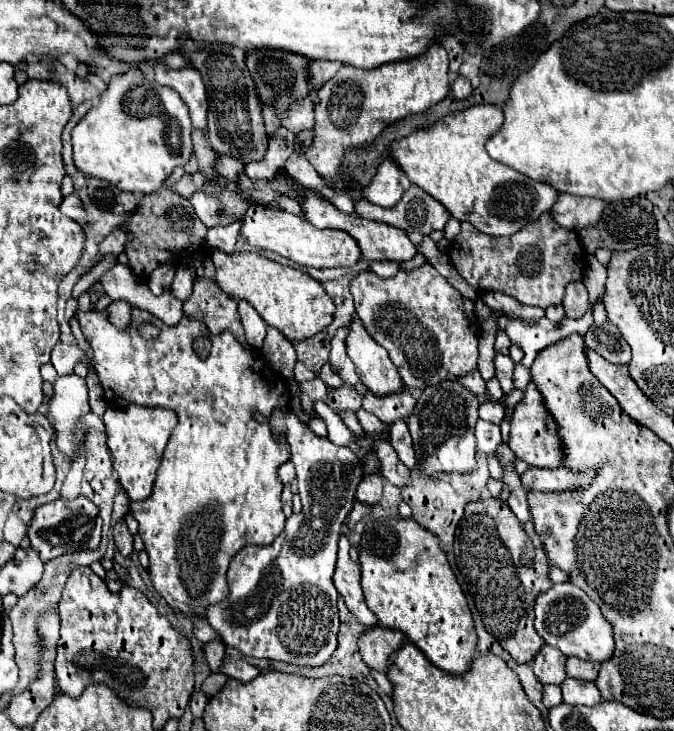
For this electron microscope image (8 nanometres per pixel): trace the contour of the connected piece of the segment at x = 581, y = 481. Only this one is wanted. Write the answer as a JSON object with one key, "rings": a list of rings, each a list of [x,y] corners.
{"rings":[[[528,468],[520,480],[526,492],[558,492],[578,486],[586,488],[592,476],[592,472],[580,474],[566,468]]]}

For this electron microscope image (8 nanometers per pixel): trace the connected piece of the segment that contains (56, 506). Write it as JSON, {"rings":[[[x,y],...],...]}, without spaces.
{"rings":[[[78,496],[76,500],[58,498],[50,504],[42,504],[36,508],[34,518],[30,520],[28,526],[28,538],[30,546],[36,548],[36,552],[40,552],[40,560],[48,562],[68,552],[98,548],[100,530],[102,530],[102,520],[98,516],[98,508],[88,498],[84,496]]]}

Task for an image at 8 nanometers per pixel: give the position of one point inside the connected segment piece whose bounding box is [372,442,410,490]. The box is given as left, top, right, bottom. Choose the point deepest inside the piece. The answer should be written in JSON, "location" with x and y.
{"location":[392,468]}

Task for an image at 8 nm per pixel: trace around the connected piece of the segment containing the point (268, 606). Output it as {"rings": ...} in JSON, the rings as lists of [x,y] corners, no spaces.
{"rings":[[[274,408],[268,418],[276,442],[288,446],[290,462],[296,466],[298,494],[302,498],[302,512],[292,514],[286,520],[284,532],[268,546],[246,546],[242,548],[228,568],[230,596],[206,610],[208,624],[222,636],[226,646],[240,650],[246,656],[282,660],[298,666],[320,666],[336,650],[338,634],[338,592],[332,584],[332,574],[336,566],[338,538],[342,534],[342,522],[352,510],[354,492],[362,480],[360,458],[344,446],[332,444],[328,438],[312,434],[290,408]]]}

